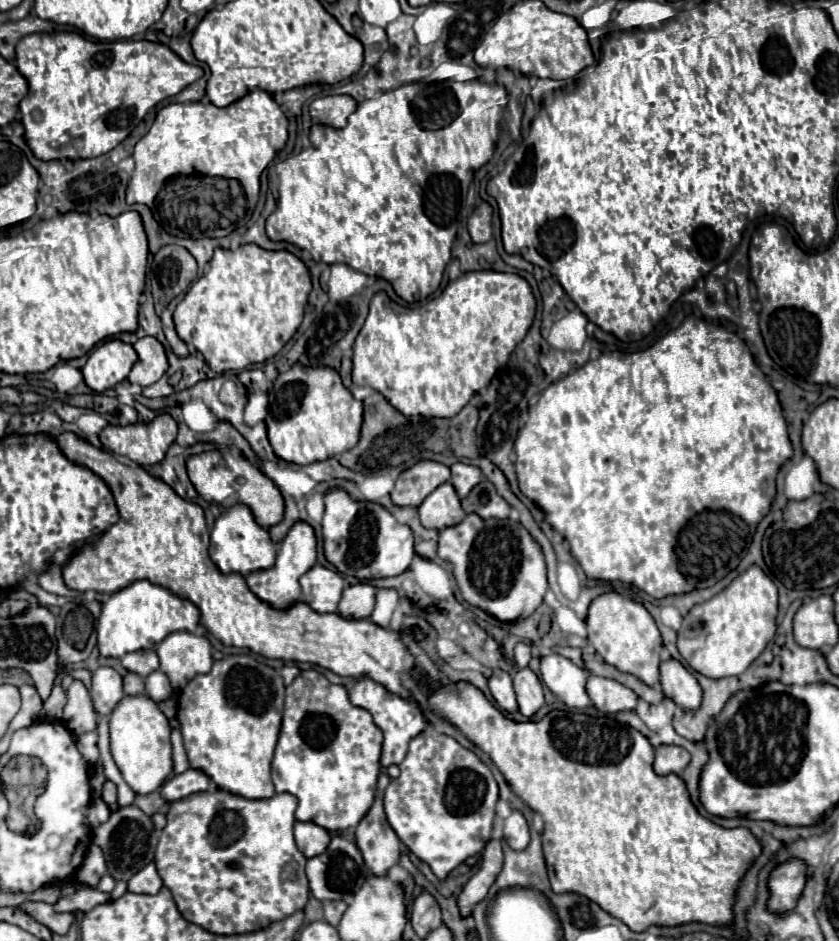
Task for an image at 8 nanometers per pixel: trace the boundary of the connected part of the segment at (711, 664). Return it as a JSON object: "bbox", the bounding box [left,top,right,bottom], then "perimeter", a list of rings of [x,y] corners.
{"bbox":[677,566,777,678],"perimeter":[[[751,566],[711,600],[689,610],[677,632],[679,654],[695,672],[707,678],[743,674],[775,636],[775,618],[777,586],[759,566]]]}

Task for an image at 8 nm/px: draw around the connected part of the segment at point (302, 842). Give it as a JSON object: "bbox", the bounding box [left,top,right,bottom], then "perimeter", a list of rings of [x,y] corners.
{"bbox":[295,822,331,858],"perimeter":[[[295,822],[295,842],[305,858],[313,858],[327,850],[331,834],[325,828],[319,828],[317,824]]]}

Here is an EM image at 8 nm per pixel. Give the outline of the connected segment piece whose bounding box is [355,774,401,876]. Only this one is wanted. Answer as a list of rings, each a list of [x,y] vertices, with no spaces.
[[[381,774],[377,782],[375,802],[365,814],[365,818],[359,822],[355,840],[357,848],[361,850],[365,864],[373,876],[385,876],[391,866],[399,864],[399,838],[395,830],[387,824],[385,812],[383,812],[383,792],[387,784],[391,782],[389,774]]]

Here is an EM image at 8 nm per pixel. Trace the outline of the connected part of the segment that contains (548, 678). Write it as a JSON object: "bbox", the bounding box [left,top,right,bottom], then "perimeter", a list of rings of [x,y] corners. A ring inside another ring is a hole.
{"bbox":[541,654,591,710],"perimeter":[[[549,654],[541,658],[541,680],[547,684],[547,688],[569,708],[581,710],[587,708],[591,702],[585,694],[585,682],[589,678],[589,672],[573,664],[569,658],[559,654]]]}

